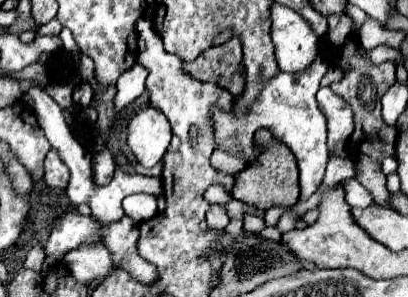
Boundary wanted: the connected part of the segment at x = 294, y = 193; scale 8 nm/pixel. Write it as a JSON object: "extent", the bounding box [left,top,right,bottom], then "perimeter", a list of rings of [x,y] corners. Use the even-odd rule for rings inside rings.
{"extent":[232,129,300,211],"perimeter":[[[260,129],[260,133],[254,137],[260,145],[266,145],[266,153],[262,153],[248,169],[240,171],[234,177],[234,187],[232,187],[232,197],[256,207],[260,211],[266,211],[270,207],[292,207],[298,203],[300,197],[300,185],[298,185],[298,165],[296,165],[296,157],[292,157],[292,153],[288,151],[286,145],[280,145],[270,131]]]}

